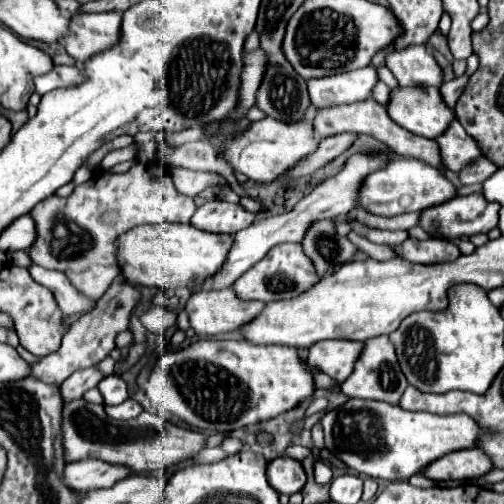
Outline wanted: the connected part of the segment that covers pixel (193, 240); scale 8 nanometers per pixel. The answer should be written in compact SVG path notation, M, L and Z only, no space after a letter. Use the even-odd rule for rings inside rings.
M146 224L136 226L128 234L120 238L118 264L122 268L122 276L132 284L140 286L158 286L162 290L170 288L196 288L204 276L212 276L220 264L224 264L224 256L228 256L228 248L232 248L234 236L230 234L214 234L196 228L194 224Z

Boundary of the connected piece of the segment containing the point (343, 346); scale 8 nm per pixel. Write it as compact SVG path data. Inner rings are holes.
M322 340L310 348L308 362L338 382L344 382L352 374L352 366L356 364L356 356L360 356L360 348L364 348L364 342Z

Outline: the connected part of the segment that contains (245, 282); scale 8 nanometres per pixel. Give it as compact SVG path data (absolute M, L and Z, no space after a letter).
M278 244L258 264L254 264L248 272L244 272L234 282L234 290L236 290L236 296L240 296L242 300L272 302L272 300L298 296L300 292L306 292L308 288L312 288L318 280L320 276L316 276L316 266L312 266L312 260L304 256L304 250L300 244Z

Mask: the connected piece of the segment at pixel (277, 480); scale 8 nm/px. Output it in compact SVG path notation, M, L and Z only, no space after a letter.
M280 456L268 464L268 482L270 486L280 494L296 494L306 484L306 472L302 468L302 462L294 458Z

